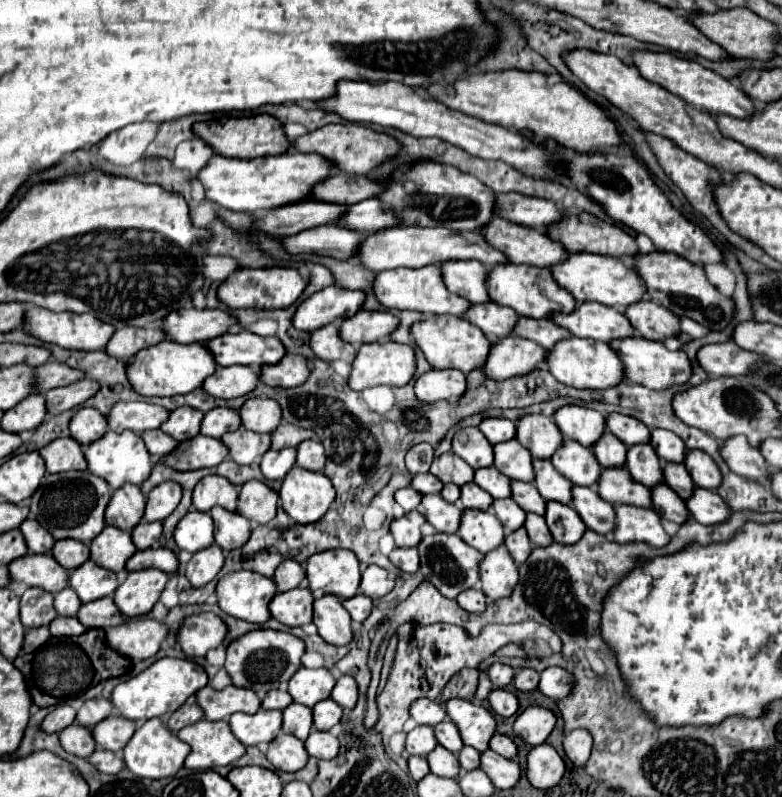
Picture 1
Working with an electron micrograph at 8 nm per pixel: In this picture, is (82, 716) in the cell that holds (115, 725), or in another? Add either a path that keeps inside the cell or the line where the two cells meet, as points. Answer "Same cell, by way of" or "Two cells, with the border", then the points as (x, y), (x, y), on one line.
Two cells, with the border (92, 728), (95, 727), (97, 723), (104, 721), (105, 719), (107, 719), (107, 717), (110, 717), (112, 714), (115, 713)

